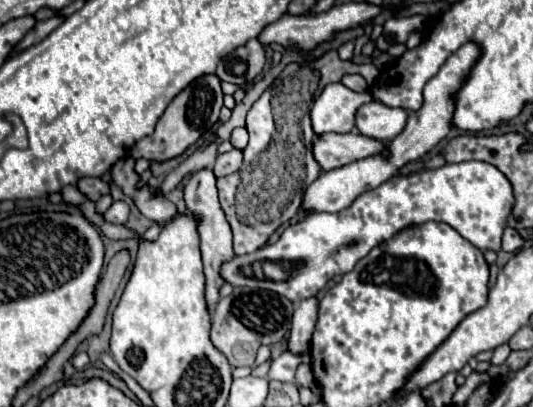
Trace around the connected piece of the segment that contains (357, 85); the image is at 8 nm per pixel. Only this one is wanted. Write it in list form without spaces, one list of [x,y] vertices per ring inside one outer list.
[[[349,74],[349,76],[345,76],[341,82],[343,82],[347,88],[355,90],[355,92],[365,92],[365,90],[367,90],[367,82],[363,80],[363,76],[357,76],[357,74]]]

